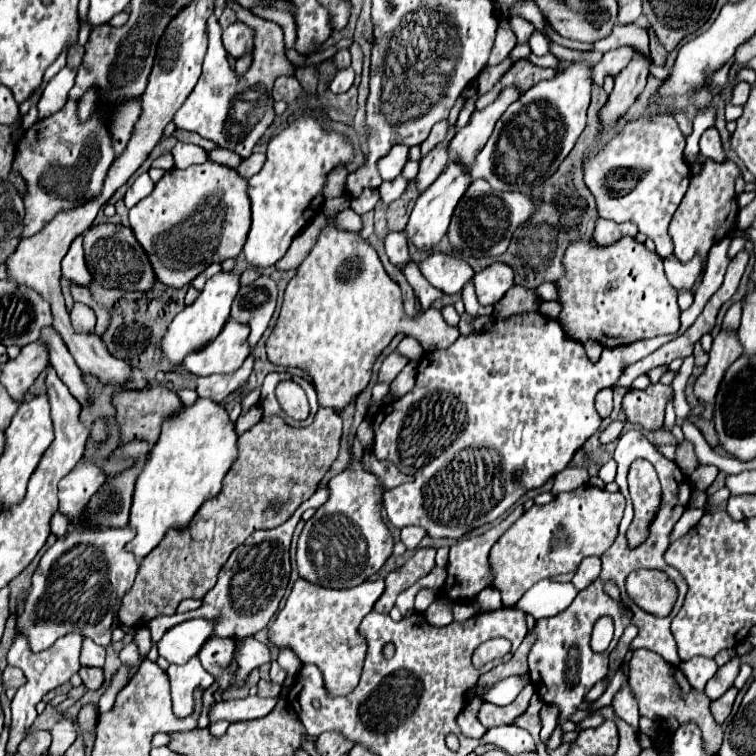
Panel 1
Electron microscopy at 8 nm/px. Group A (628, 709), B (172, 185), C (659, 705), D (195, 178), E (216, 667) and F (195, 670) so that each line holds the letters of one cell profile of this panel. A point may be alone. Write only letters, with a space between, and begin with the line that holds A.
A
B D
C
E
F

